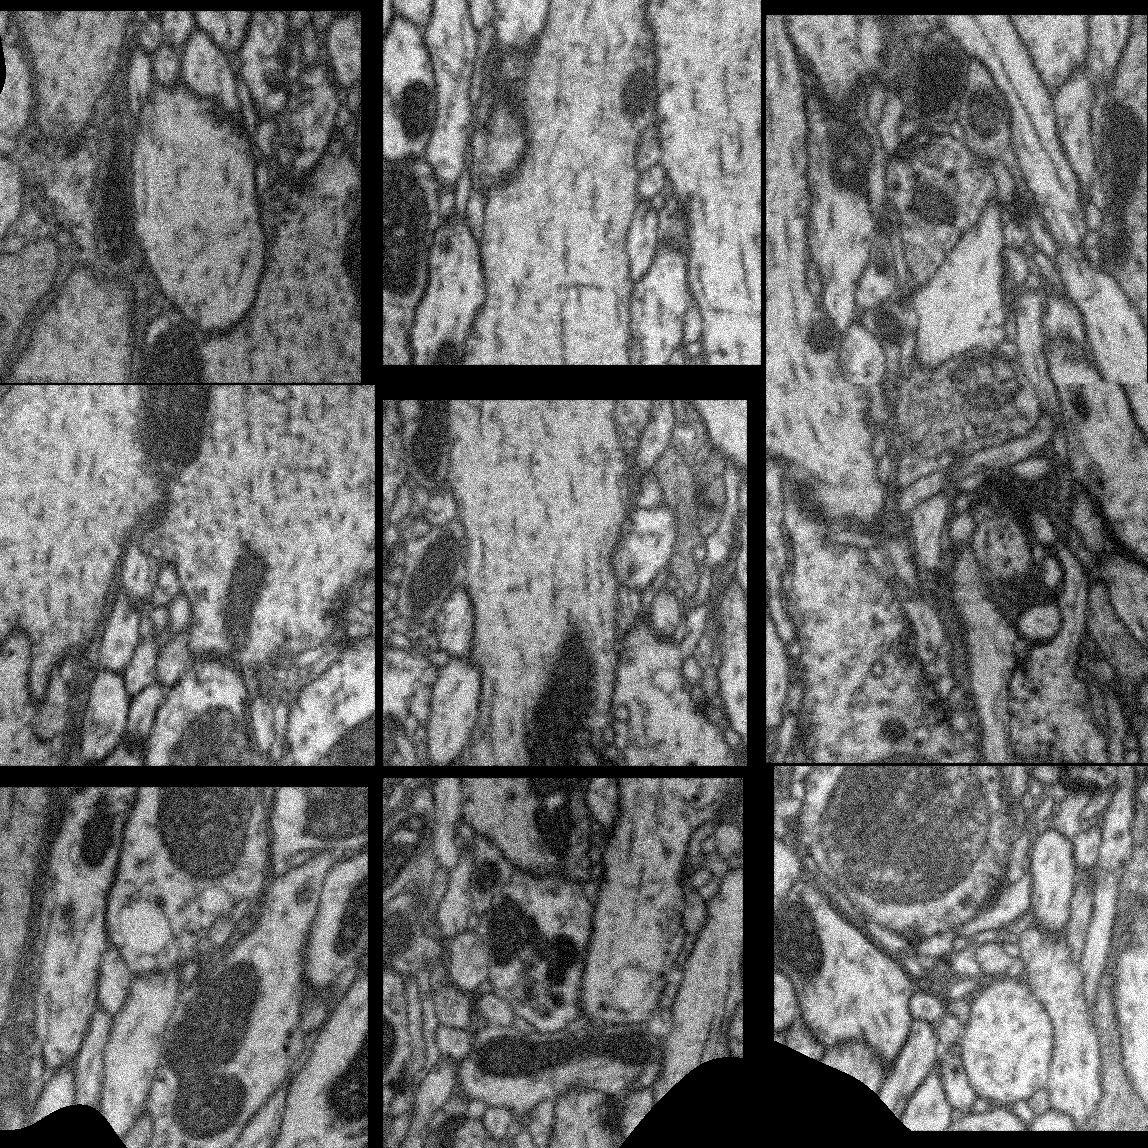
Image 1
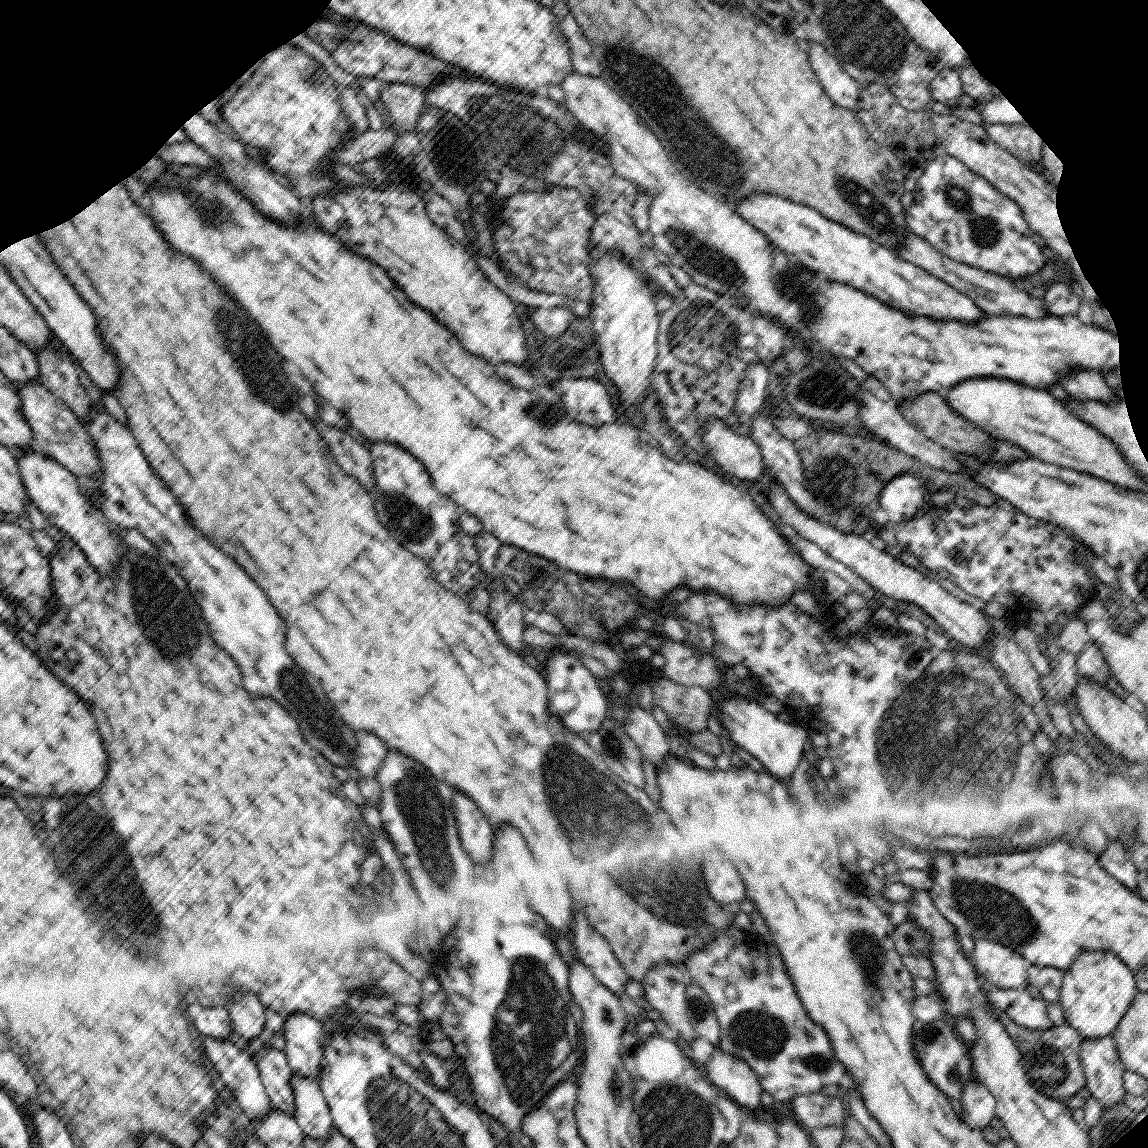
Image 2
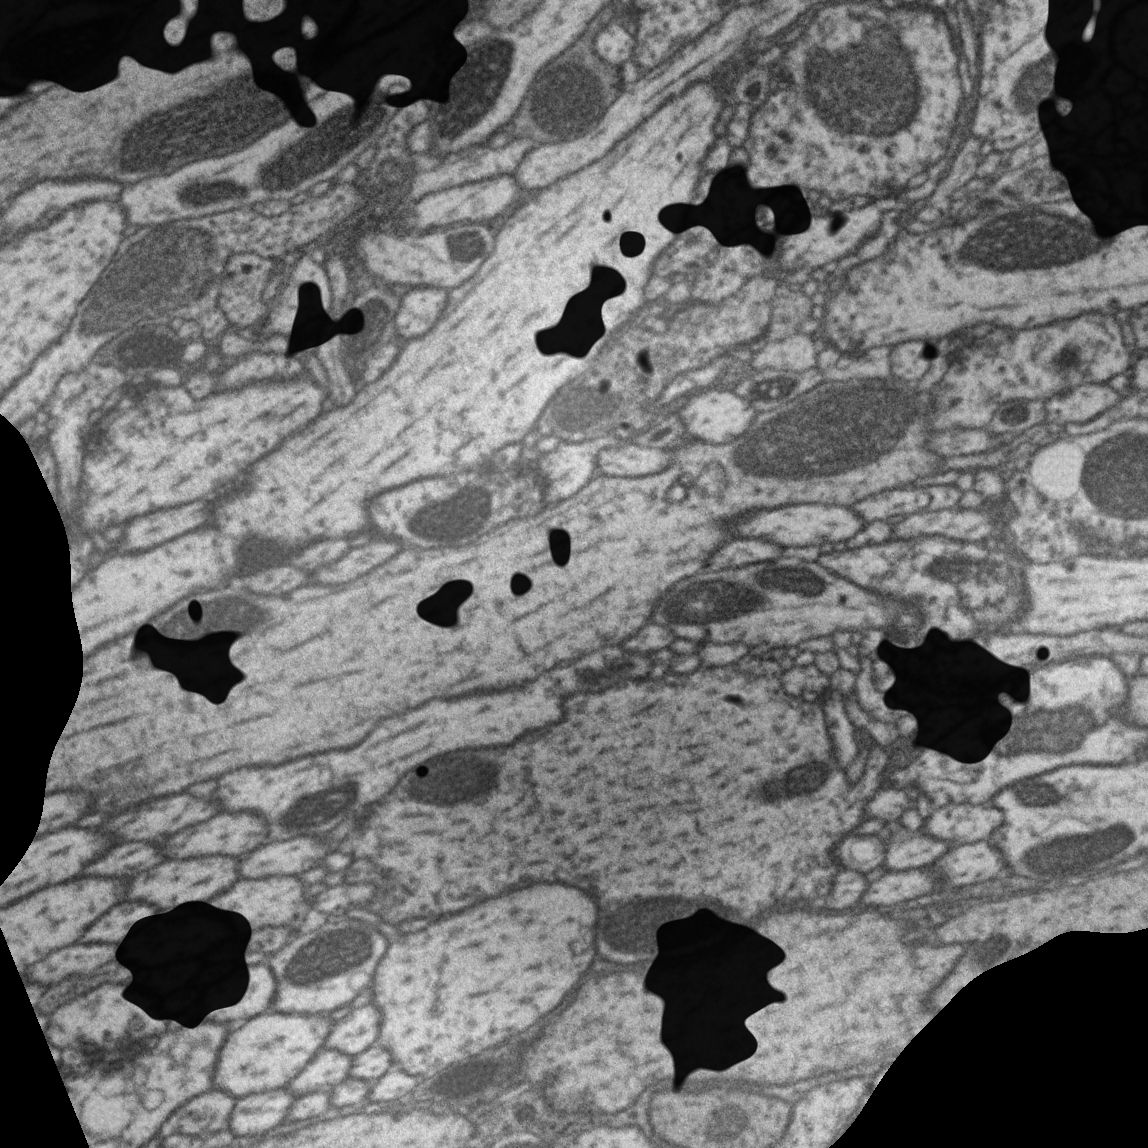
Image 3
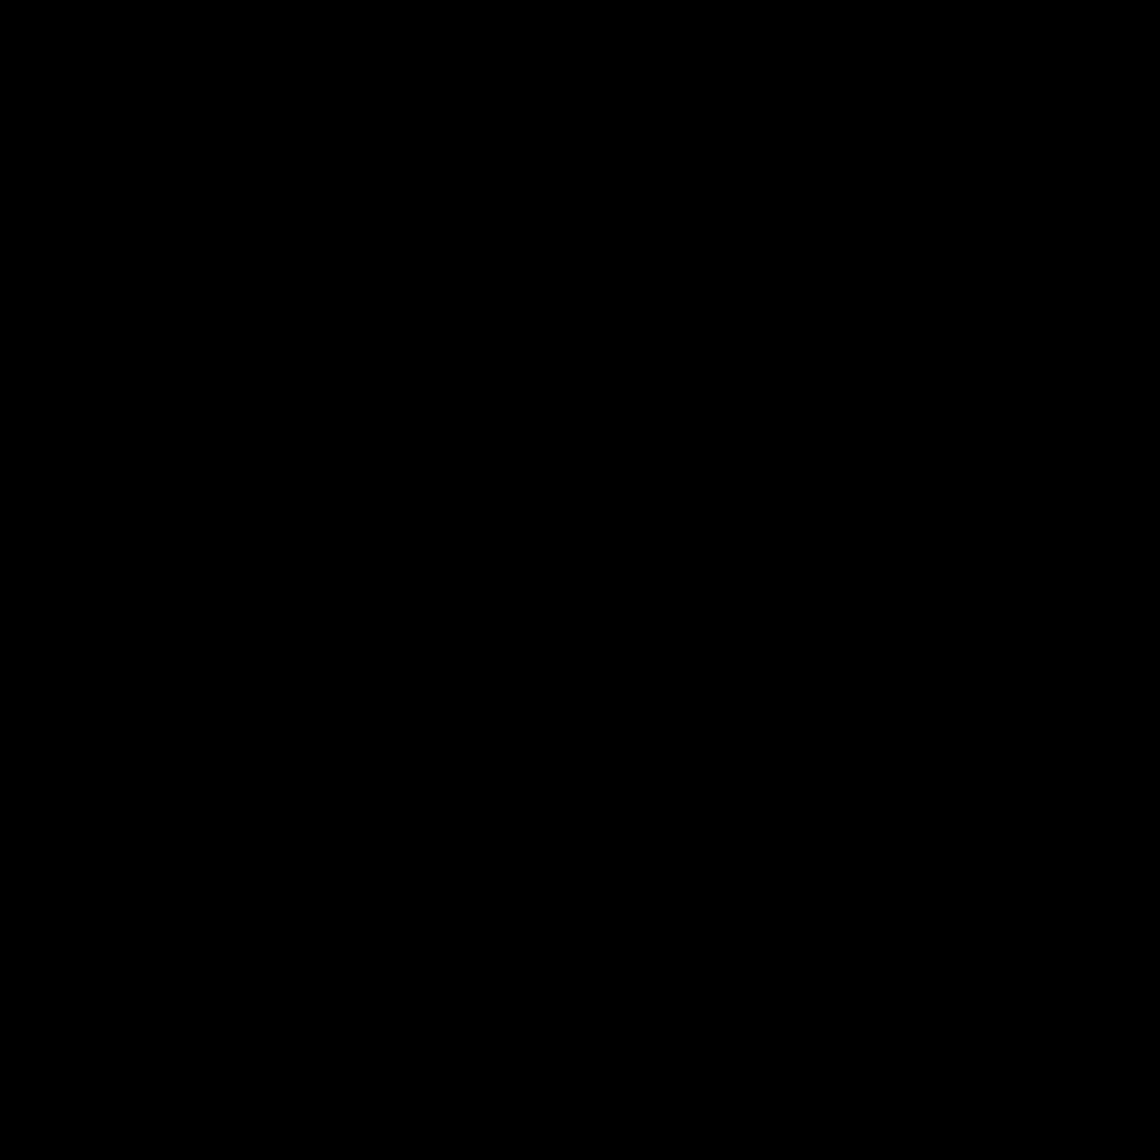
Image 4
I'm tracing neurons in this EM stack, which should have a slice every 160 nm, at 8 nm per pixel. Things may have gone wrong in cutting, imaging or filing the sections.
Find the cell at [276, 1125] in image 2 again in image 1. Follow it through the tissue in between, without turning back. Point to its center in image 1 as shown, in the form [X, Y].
[106, 715]

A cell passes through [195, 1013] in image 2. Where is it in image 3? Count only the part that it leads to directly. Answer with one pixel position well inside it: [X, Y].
[847, 886]

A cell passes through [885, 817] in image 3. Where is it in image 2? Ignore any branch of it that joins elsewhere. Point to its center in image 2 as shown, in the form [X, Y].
[303, 1032]

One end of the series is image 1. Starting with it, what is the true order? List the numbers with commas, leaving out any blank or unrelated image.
1, 2, 3

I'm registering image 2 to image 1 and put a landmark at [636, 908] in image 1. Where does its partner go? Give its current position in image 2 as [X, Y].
[826, 939]

